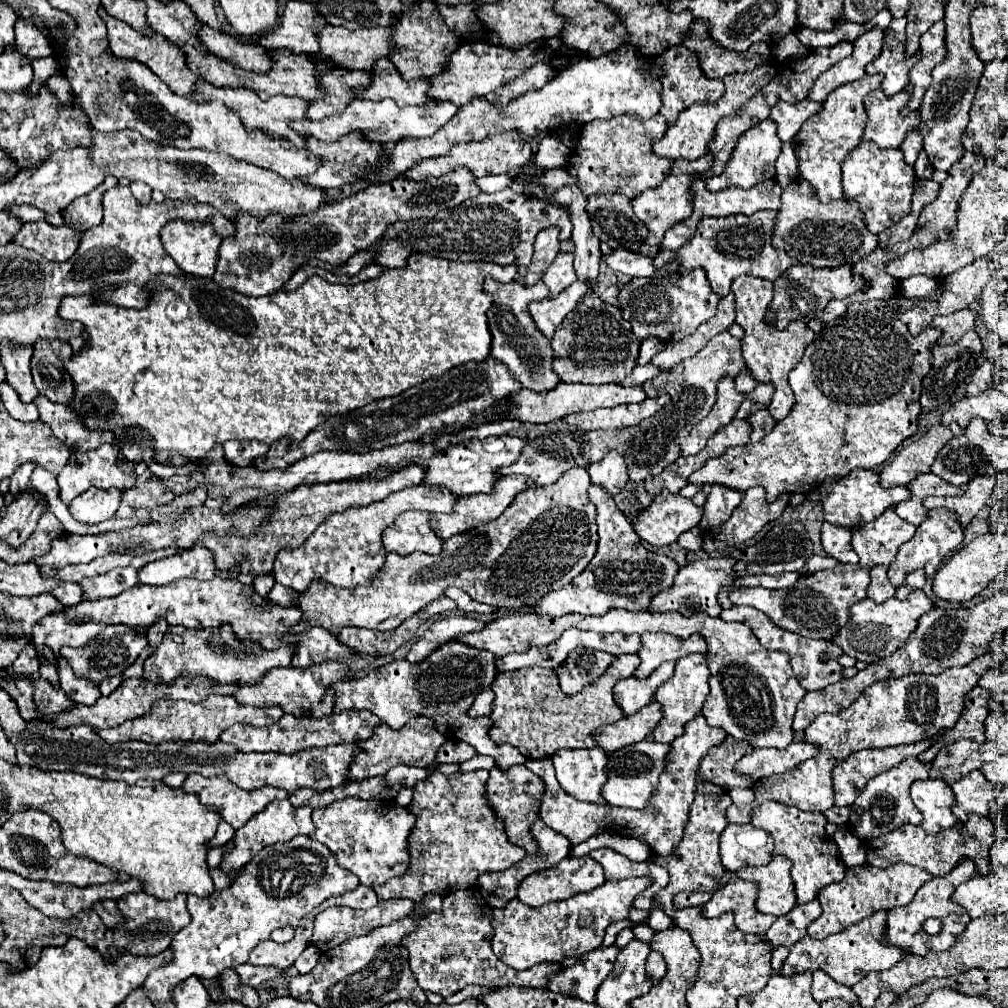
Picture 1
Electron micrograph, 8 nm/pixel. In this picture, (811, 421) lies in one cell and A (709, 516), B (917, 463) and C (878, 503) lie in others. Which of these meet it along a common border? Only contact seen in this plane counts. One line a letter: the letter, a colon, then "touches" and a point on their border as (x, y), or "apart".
A: touches (728, 488)
B: touches (884, 463)
C: touches (858, 468)

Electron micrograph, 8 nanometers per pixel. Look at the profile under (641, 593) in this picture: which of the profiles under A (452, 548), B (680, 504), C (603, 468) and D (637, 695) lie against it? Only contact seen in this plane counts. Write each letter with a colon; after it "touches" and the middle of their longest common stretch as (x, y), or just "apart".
A: touches (589, 560)
B: touches (635, 533)
C: touches (604, 486)
D: apart

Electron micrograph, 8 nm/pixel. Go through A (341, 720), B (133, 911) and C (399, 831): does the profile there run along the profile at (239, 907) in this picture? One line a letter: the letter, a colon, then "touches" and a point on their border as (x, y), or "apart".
A: apart
B: touches (186, 923)
C: touches (335, 857)

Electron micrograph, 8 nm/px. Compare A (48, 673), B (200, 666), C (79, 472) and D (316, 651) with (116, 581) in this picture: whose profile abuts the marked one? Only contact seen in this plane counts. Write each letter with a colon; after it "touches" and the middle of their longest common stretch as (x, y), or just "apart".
A: apart
B: apart
C: apart
D: touches (112, 596)

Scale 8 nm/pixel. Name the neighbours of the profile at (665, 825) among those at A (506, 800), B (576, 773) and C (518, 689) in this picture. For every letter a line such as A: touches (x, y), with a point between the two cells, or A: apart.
A: touches (542, 787)
B: touches (569, 793)
C: touches (538, 759)

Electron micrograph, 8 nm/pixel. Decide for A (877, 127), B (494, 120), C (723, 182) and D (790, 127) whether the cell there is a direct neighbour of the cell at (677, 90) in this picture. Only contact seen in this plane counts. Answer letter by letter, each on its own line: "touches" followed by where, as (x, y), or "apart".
A: apart
B: touches (660, 82)
C: apart
D: apart

